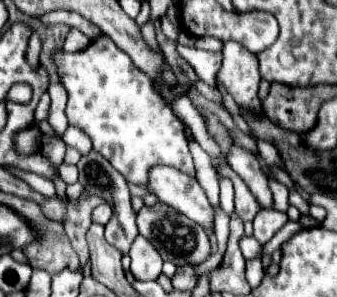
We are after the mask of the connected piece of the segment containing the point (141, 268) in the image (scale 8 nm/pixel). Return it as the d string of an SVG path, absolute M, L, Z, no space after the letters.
M137 237L131 245L129 251L131 257L131 267L129 271L133 273L133 277L137 281L149 281L149 279L157 279L161 275L161 257L159 253L155 253L155 247L151 243L147 243L145 237Z

